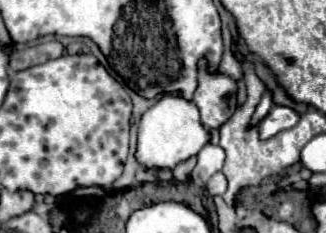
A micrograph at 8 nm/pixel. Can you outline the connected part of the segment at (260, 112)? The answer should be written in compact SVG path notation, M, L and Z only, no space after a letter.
M266 90L261 98L259 105L255 109L253 118L251 119L251 126L259 123L265 118L272 104L272 93L269 90Z

